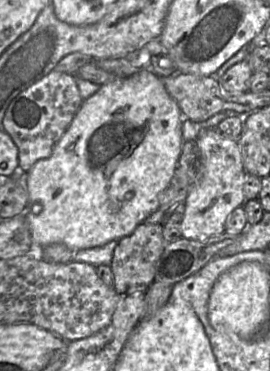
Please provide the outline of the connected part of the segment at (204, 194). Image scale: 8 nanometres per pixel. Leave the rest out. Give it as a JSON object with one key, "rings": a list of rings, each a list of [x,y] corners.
{"rings":[[[216,128],[203,130],[197,138],[200,154],[199,173],[194,187],[184,202],[181,222],[182,237],[205,241],[225,232],[225,221],[237,207],[243,206],[243,191],[247,172],[242,163],[238,141],[224,137]]]}

